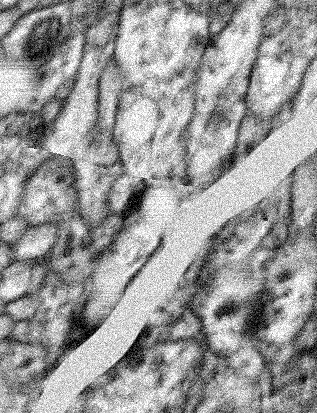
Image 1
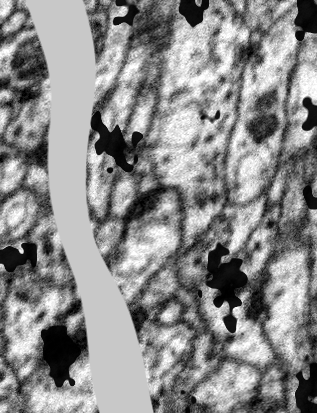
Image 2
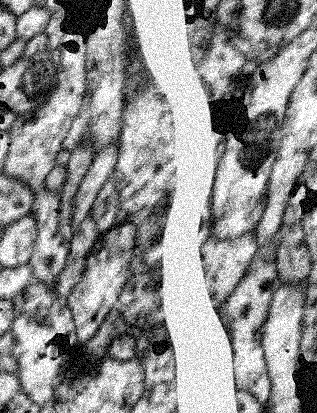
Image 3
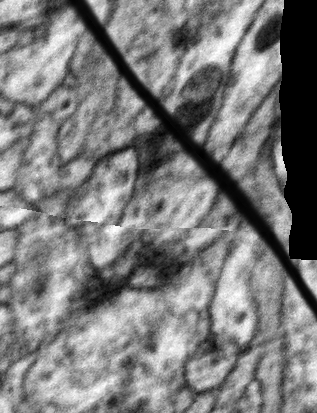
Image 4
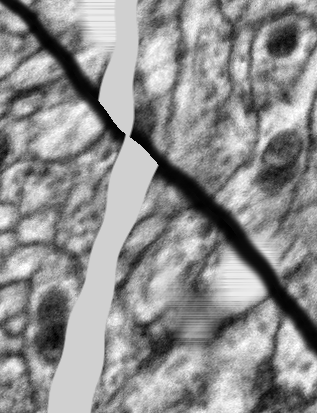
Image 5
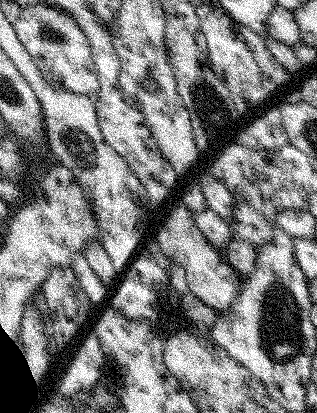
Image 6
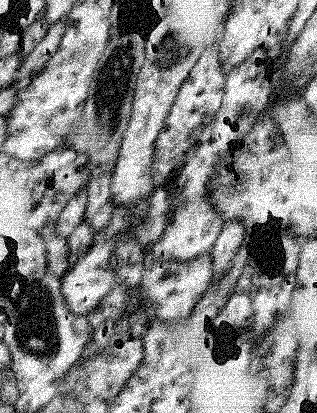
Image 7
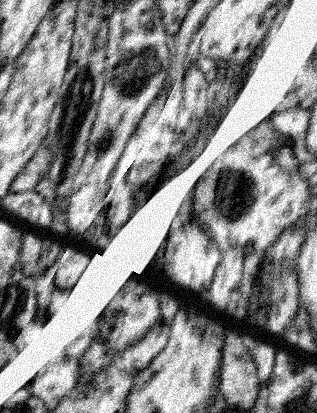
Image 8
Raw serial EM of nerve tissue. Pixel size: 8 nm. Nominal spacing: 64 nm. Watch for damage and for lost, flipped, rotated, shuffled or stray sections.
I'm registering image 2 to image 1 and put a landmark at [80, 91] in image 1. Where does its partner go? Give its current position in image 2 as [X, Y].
[116, 99]

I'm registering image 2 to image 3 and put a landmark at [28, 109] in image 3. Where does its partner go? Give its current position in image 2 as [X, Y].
[21, 86]

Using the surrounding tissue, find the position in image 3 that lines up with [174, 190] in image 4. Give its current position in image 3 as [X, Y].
[209, 258]

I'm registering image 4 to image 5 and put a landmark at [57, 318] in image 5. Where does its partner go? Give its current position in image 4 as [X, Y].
[41, 267]

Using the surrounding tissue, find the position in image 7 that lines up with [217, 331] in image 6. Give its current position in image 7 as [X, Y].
[94, 329]

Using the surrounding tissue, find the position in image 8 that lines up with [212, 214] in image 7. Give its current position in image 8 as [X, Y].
[212, 231]

